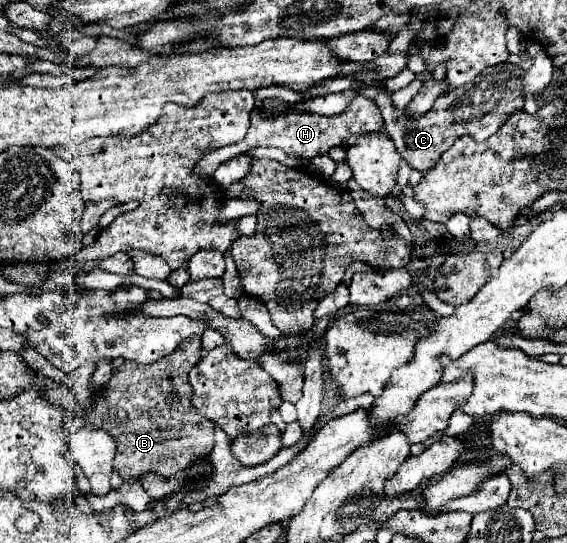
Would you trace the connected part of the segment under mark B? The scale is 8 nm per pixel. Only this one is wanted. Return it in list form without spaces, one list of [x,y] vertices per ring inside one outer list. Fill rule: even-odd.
[[[190,336],[178,344],[174,352],[164,356],[162,360],[142,366],[136,362],[126,362],[118,372],[112,374],[112,380],[98,392],[94,392],[94,406],[86,414],[88,424],[98,426],[116,438],[118,450],[114,458],[114,470],[124,480],[138,480],[146,472],[156,472],[164,478],[174,476],[178,470],[188,468],[192,462],[198,462],[210,456],[214,448],[214,422],[206,420],[206,416],[198,414],[190,402],[192,388],[188,384],[188,372],[200,360],[200,336]]]

